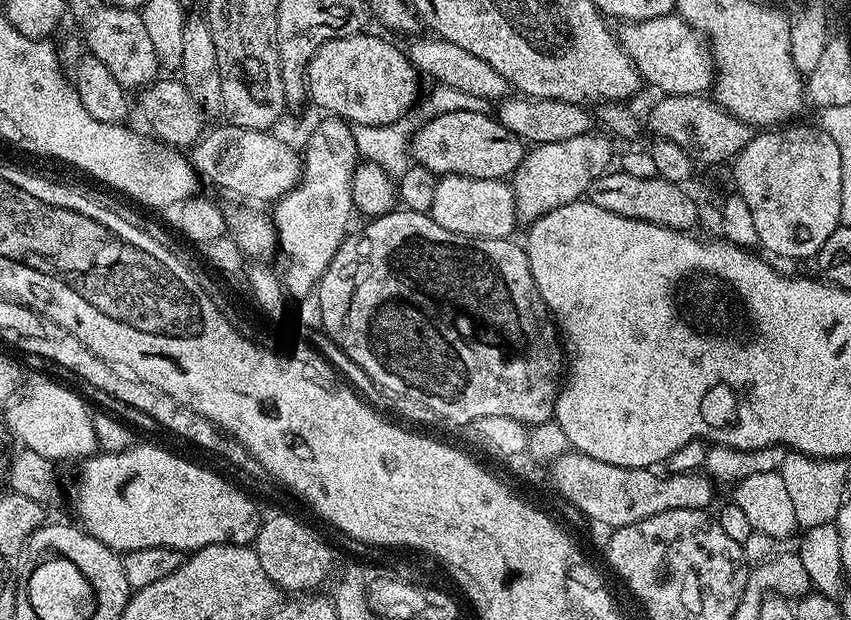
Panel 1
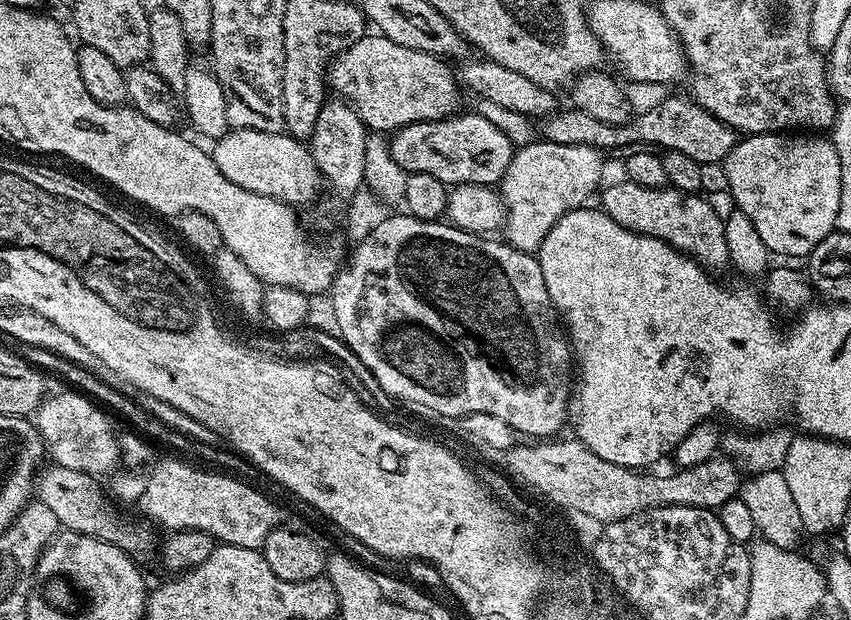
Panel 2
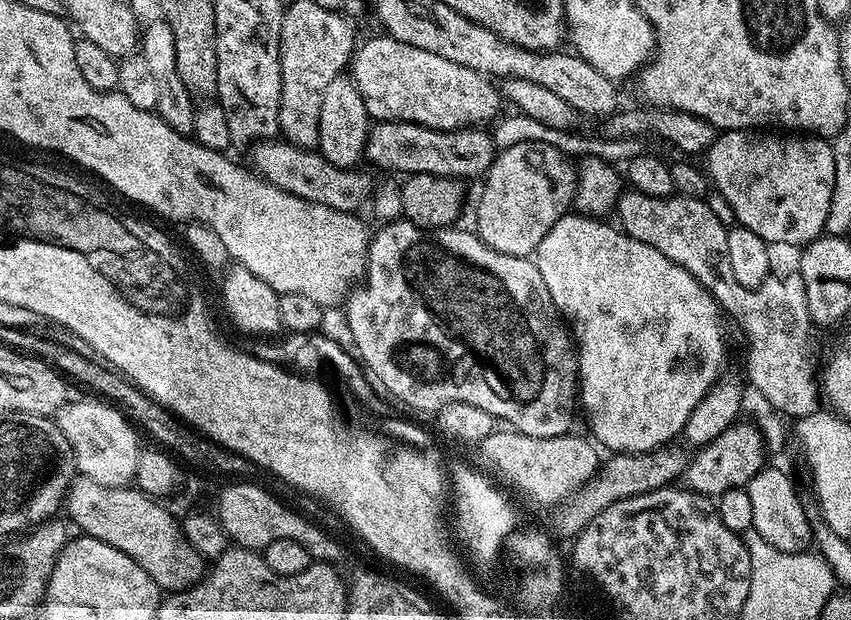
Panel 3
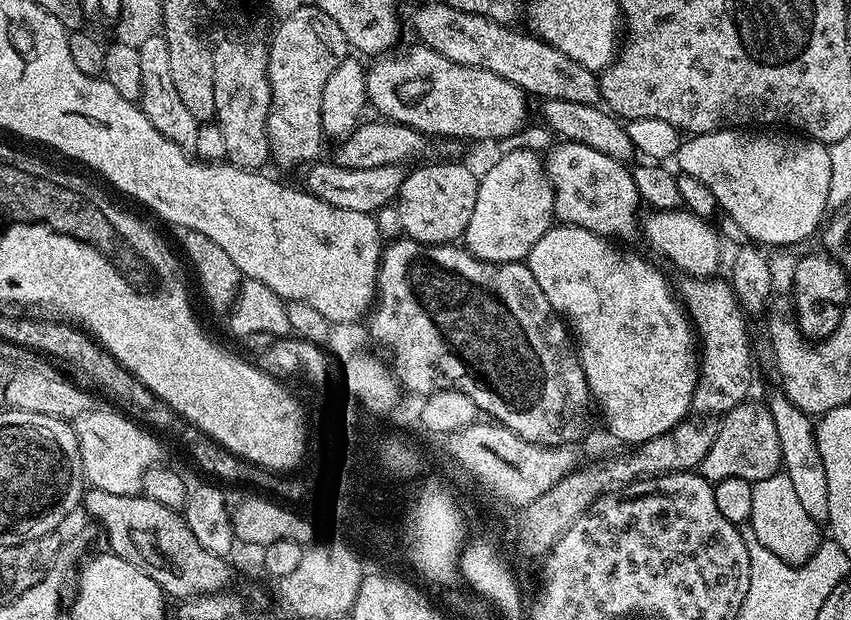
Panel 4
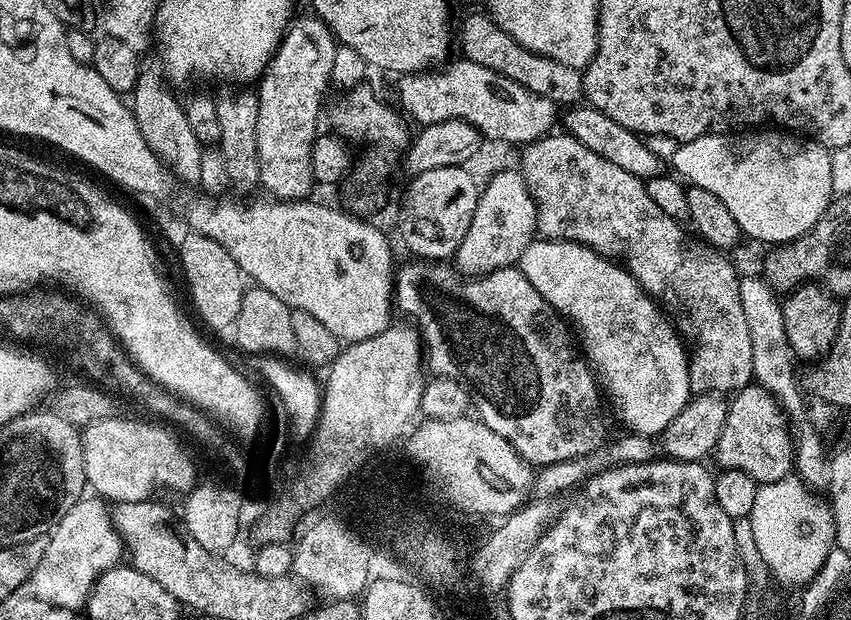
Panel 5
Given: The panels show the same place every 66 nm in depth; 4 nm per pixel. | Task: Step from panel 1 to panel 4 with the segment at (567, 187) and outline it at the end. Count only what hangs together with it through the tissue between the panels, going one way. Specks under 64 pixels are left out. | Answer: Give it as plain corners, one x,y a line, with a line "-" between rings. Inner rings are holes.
514,150
497,155
497,160
479,177
474,214
462,237
463,247
479,260
491,264
527,261
530,250
554,224
556,190
548,178
541,153

